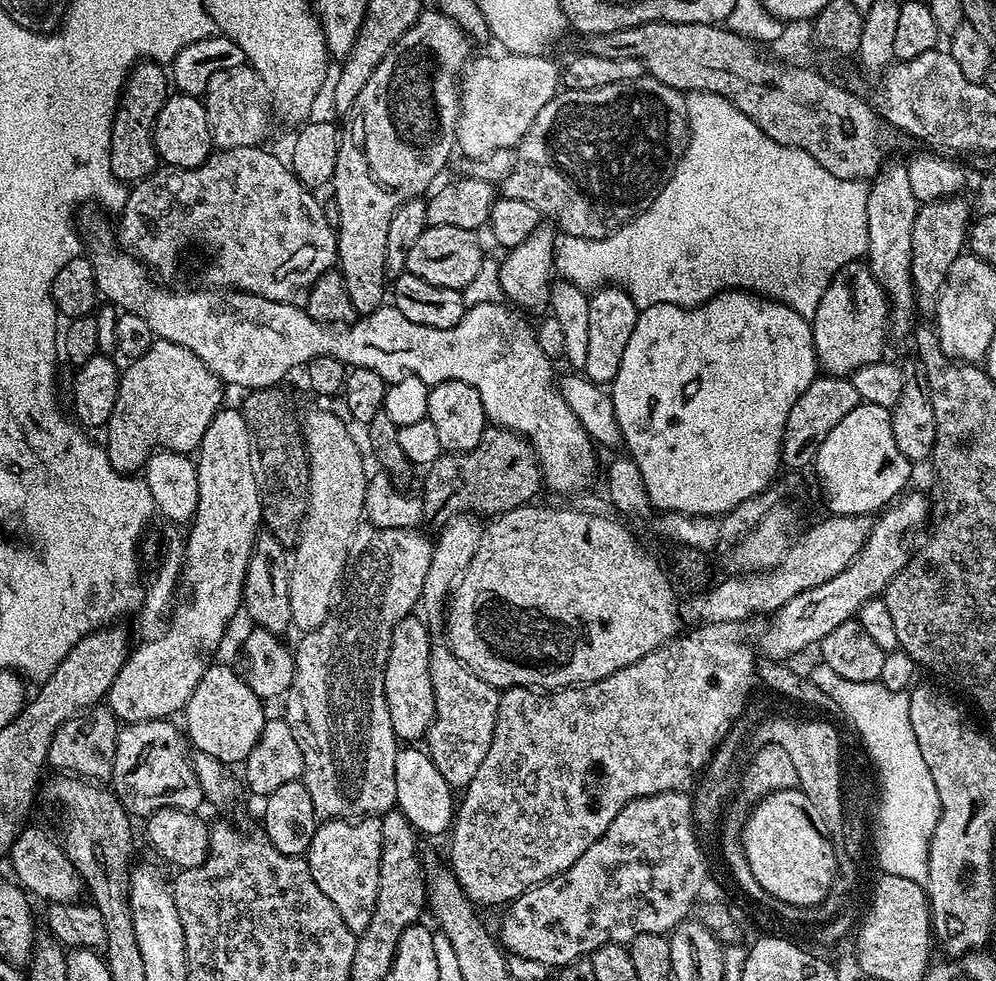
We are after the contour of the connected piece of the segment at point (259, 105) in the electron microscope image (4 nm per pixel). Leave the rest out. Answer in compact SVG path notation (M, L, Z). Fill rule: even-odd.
M247 63L230 70L218 70L218 74L210 78L210 86L204 91L202 99L210 122L212 142L217 149L260 146L265 143L264 139L268 136L270 97L260 75Z

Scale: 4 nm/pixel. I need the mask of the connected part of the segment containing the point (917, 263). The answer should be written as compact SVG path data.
M960 194L945 196L943 199L926 201L917 207L914 235L910 237L910 274L916 291L916 307L920 312L935 313L936 303L940 301L940 291L944 289L946 282L946 274L950 274L950 266L965 251L966 233L970 228L970 204L962 197Z

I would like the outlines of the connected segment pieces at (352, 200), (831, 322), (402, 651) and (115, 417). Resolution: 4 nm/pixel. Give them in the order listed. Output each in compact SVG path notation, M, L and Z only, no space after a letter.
M421 11L417 21L394 42L393 48L378 63L343 121L345 124L344 128L342 124L338 136L340 149L331 183L331 187L336 188L334 199L338 202L338 214L342 214L336 237L336 254L338 270L344 276L350 302L358 314L378 310L385 303L386 233L390 230L394 210L410 199L423 197L437 183L436 175L447 166L457 147L460 77L464 65L473 55L472 46L473 41L458 22L439 11Z
M853 262L834 274L818 310L810 318L816 363L827 375L851 377L862 366L875 364L884 352L884 339L890 336L888 295L874 278L867 263Z
M413 614L402 618L398 626L394 626L394 634L390 638L390 654L386 658L384 671L384 693L386 694L386 710L390 710L390 726L394 726L394 734L400 742L420 742L427 737L428 727L432 725L434 710L434 686L430 684L430 650L434 643L433 633L427 623L419 615Z
M159 338L153 339L150 350L146 350L142 358L131 361L127 367L128 369L125 367L121 371L114 414L110 414L106 425L106 447L114 468L119 472L139 473L144 463L152 457L152 453L162 448L185 454L195 453L202 442L202 434L206 434L206 426L210 426L210 422L225 403L225 385L205 366L202 358L198 358L198 354L186 350L186 346L178 346Z

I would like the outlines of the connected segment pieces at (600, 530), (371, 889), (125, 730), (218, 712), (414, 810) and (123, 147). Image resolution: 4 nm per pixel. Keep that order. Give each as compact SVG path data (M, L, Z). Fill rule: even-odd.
M525 506L509 512L501 512L485 527L480 535L478 550L470 558L470 566L456 581L456 587L446 605L446 643L453 654L482 682L497 690L505 688L531 688L533 690L559 690L574 688L581 684L593 684L658 650L681 631L680 604L672 584L660 564L632 537L632 532L624 524L599 516L596 512L579 512L576 508L536 508Z
M379 819L326 820L317 827L306 859L318 890L334 902L342 922L357 934L370 926L370 917L378 902L378 862L382 858L382 830Z
M171 719L147 720L124 724L117 731L110 788L129 813L151 814L163 808L196 812L199 804L205 803L204 791L192 765L189 741L185 733L172 723Z
M213 662L206 670L206 674L202 674L202 682L198 682L198 686L194 686L194 694L190 694L190 702L185 706L182 713L185 724L183 727L186 729L186 736L191 747L195 751L210 754L210 758L218 758L229 766L236 766L239 760L240 763L247 761L250 750L256 748L258 738L264 733L265 705L260 697L254 694L254 690L250 690L250 686L246 686L246 682L231 663L220 663Z
M404 746L397 751L394 762L394 786L396 787L396 808L415 826L417 833L424 836L440 836L449 831L458 807L454 790L442 778L438 766L420 746Z
M145 59L135 64L132 71L128 73L124 89L120 91L120 103L116 106L110 134L110 170L114 170L114 174L122 182L139 182L156 171L158 157L152 135L158 110L162 110L169 95L169 73L155 60Z

